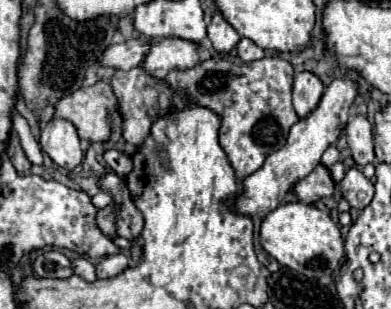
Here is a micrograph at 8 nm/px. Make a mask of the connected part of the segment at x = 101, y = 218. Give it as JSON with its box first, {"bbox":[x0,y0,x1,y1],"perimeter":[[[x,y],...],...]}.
{"bbox":[96,206,116,238],"perimeter":[[[106,206],[102,210],[96,212],[96,226],[102,230],[104,236],[114,238],[116,236],[116,226],[114,226],[116,218],[114,218],[114,206]]]}

